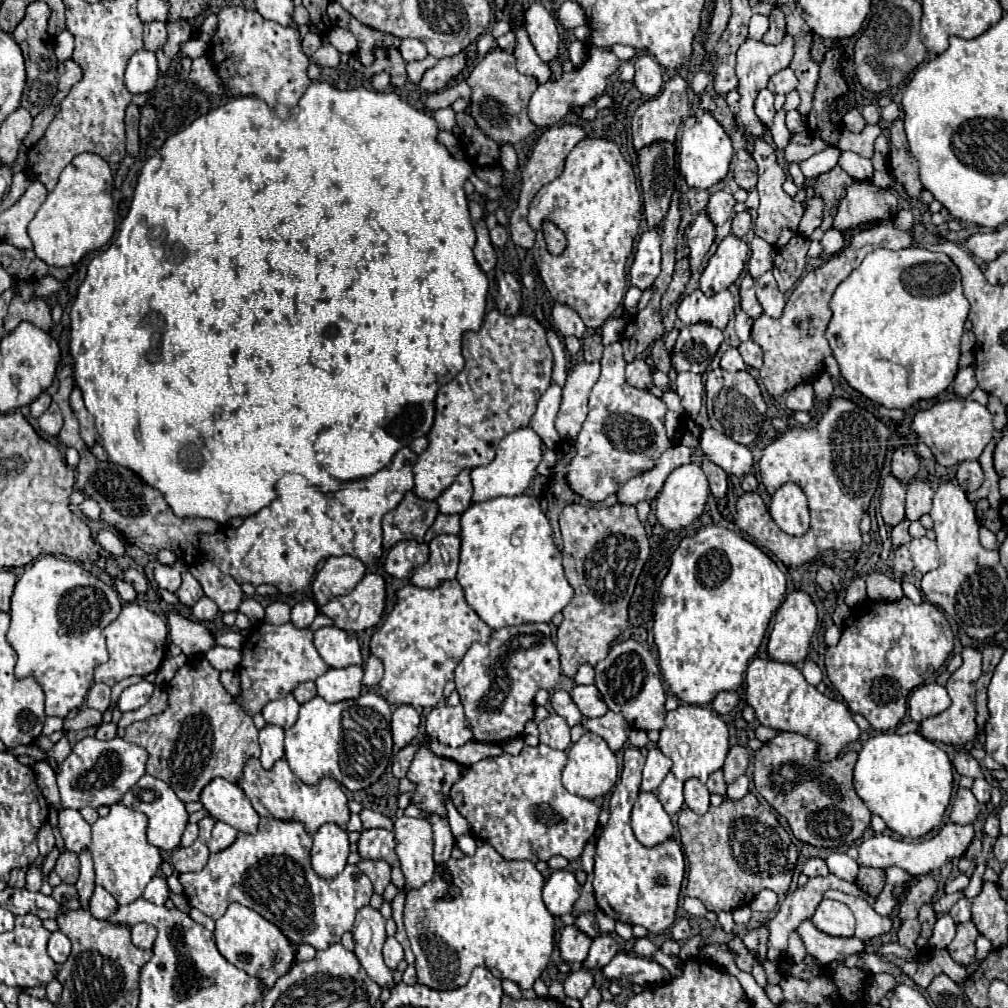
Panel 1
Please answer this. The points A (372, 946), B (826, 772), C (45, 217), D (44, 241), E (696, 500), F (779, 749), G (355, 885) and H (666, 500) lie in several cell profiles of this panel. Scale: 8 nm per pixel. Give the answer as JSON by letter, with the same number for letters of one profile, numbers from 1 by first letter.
{"A":1,"B":2,"C":3,"D":3,"E":4,"F":2,"G":5,"H":4}

